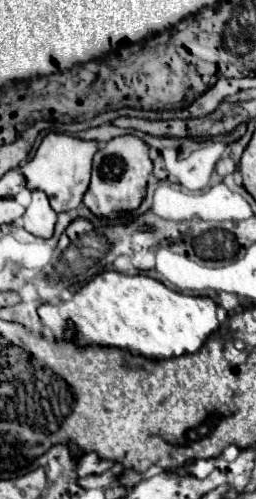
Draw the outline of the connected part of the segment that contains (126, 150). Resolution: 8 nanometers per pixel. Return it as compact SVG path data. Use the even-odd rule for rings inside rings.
M121 135L107 143L101 143L93 159L91 185L85 193L83 203L99 217L117 217L119 213L137 209L141 199L145 197L149 173L153 171L153 161L149 151L151 147L135 135ZM113 167L119 167L119 175L113 173Z

